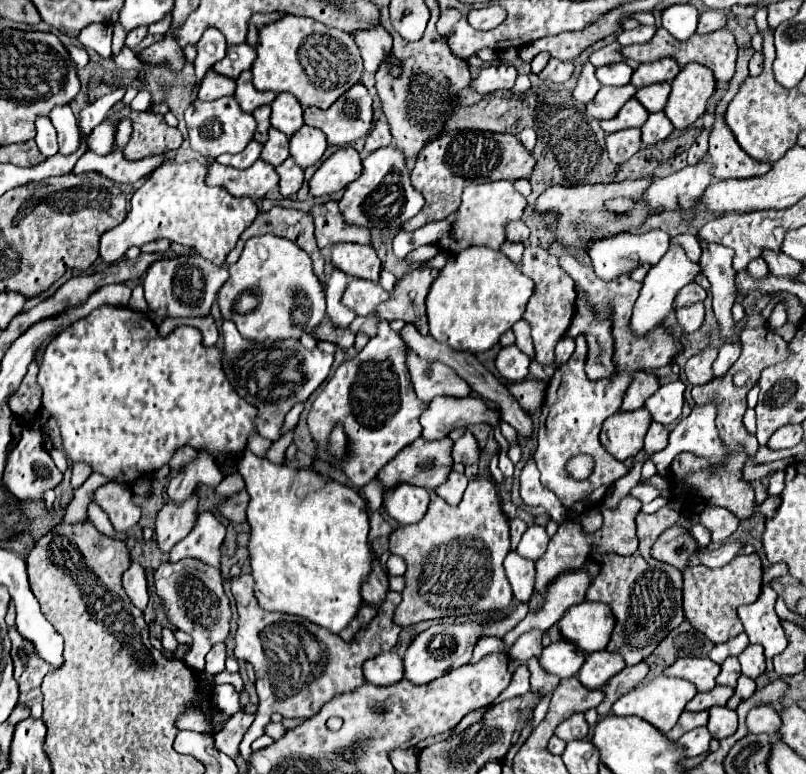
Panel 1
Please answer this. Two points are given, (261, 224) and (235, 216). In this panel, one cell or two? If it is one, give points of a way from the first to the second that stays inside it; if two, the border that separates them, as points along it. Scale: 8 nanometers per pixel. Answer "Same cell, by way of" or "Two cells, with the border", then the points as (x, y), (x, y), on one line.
Two cells, with the border (225, 266), (227, 254), (233, 251), (242, 233), (251, 226), (260, 211)

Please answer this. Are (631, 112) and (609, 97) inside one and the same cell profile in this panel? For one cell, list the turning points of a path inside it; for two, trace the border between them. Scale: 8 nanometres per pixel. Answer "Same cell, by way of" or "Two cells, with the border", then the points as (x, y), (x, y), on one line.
Two cells, with the border (600, 121), (614, 118), (619, 113), (619, 110), (631, 98), (635, 97)

